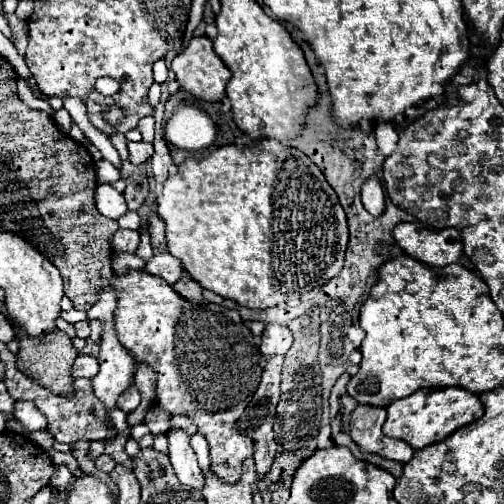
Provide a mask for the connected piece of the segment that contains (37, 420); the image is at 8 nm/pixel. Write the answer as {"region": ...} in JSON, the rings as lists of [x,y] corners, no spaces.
{"region":[[[16,402],[16,420],[24,426],[24,434],[32,434],[38,430],[46,430],[46,416],[38,412],[38,408],[30,402]]]}

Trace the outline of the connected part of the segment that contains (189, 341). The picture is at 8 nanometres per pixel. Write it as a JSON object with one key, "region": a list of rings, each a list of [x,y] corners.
{"region":[[[130,270],[124,276],[112,276],[110,284],[120,292],[118,306],[114,310],[116,336],[138,364],[146,362],[154,370],[156,406],[168,412],[170,416],[184,414],[192,418],[198,426],[198,434],[202,434],[208,440],[212,472],[220,480],[236,484],[242,476],[244,460],[248,460],[254,452],[252,440],[236,432],[236,420],[238,416],[242,416],[246,404],[254,396],[262,378],[260,352],[246,322],[240,318],[238,310],[230,310],[222,304],[188,302],[186,298],[178,296],[172,290],[172,286],[168,286],[162,278],[150,276],[144,270]]]}

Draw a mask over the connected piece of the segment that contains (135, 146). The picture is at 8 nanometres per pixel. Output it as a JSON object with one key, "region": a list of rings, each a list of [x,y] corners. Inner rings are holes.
{"region":[[[128,142],[128,152],[130,152],[128,160],[132,164],[144,164],[154,150],[152,150],[152,144],[148,142]]]}

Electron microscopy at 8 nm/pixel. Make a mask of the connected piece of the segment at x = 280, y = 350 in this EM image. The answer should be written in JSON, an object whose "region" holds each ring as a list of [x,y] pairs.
{"region":[[[266,324],[260,338],[262,354],[286,354],[290,346],[292,346],[292,332],[288,326]]]}

